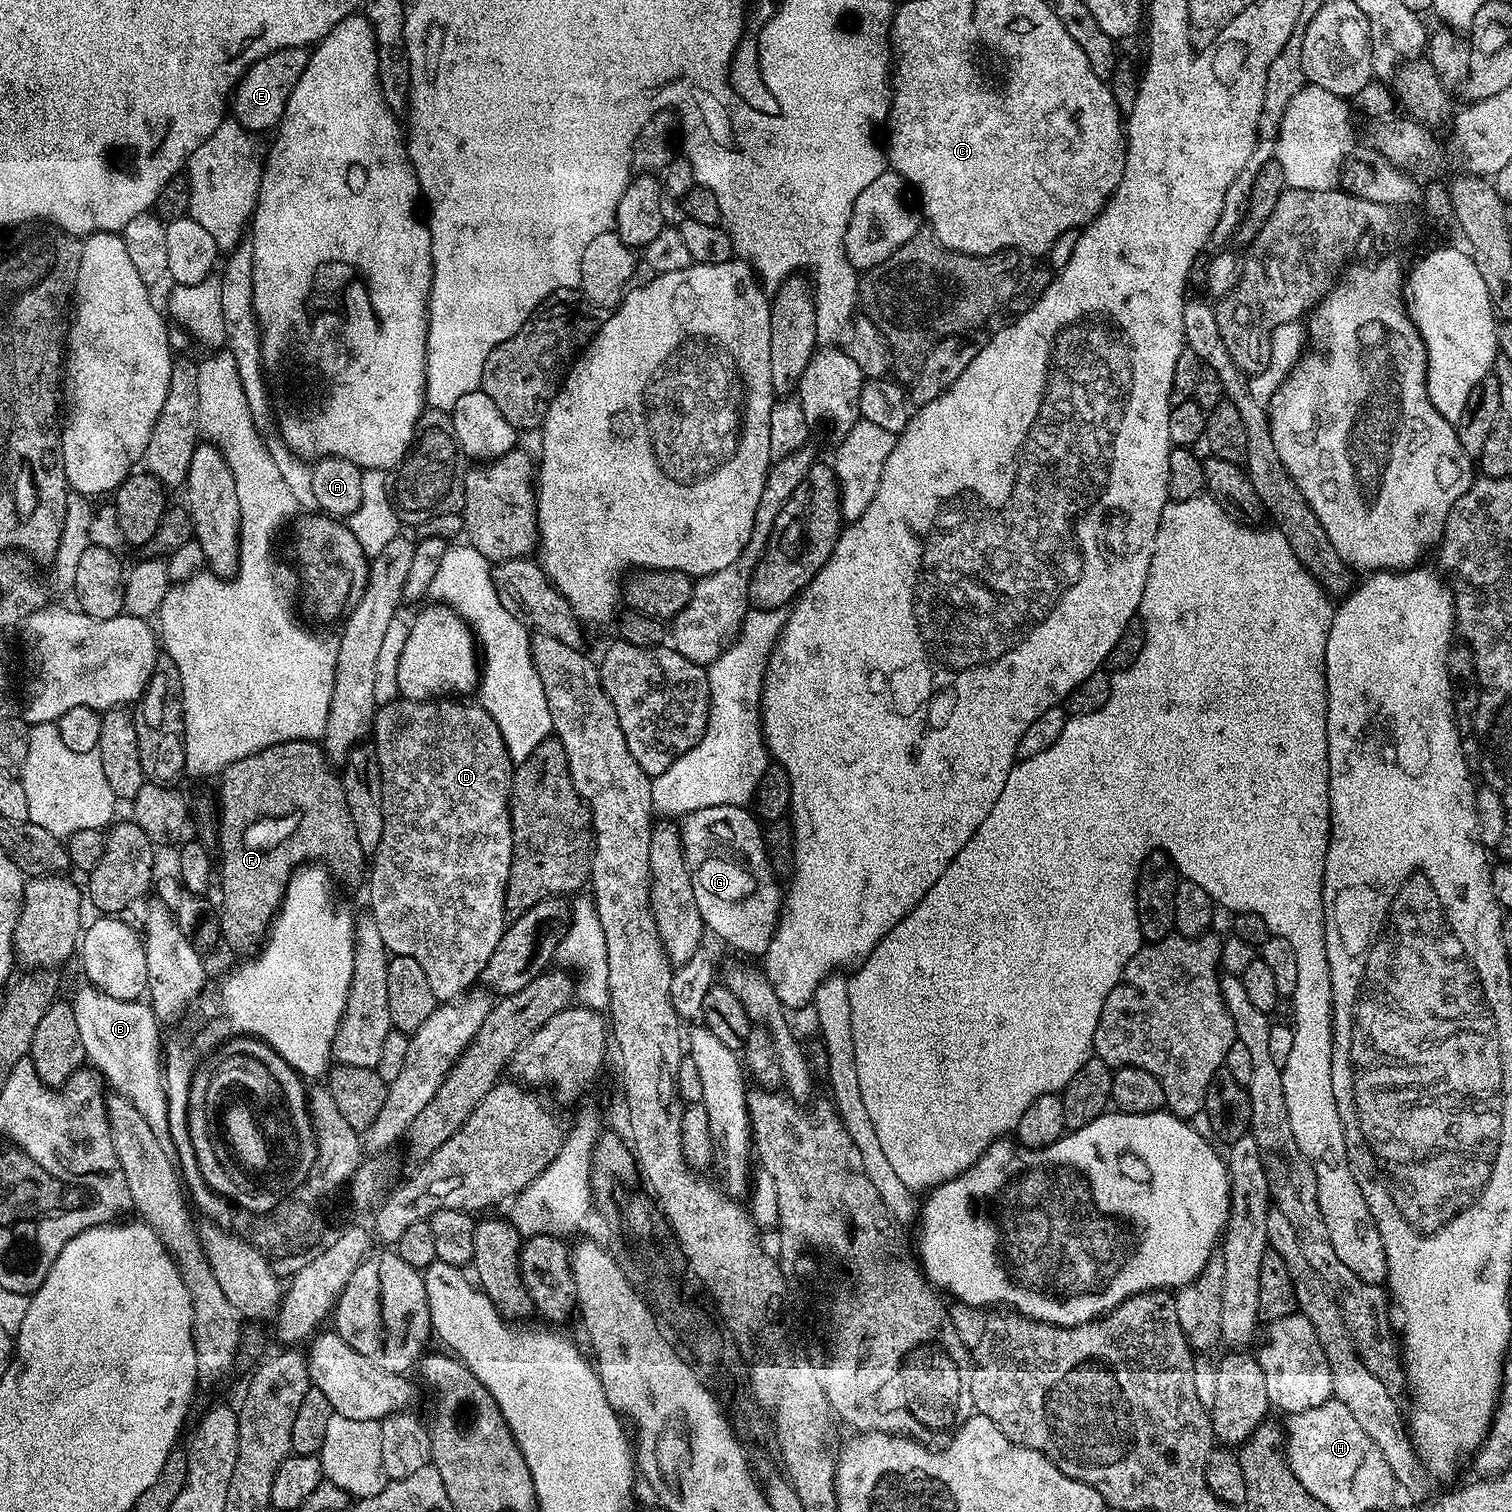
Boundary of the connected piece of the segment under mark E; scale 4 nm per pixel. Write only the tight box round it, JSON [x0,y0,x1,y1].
[230,47,309,134]

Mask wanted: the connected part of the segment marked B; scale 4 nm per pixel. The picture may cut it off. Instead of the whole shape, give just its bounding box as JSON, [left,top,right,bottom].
[70,984,170,1141]

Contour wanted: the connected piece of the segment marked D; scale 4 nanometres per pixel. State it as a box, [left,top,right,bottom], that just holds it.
[366,698,514,1002]

